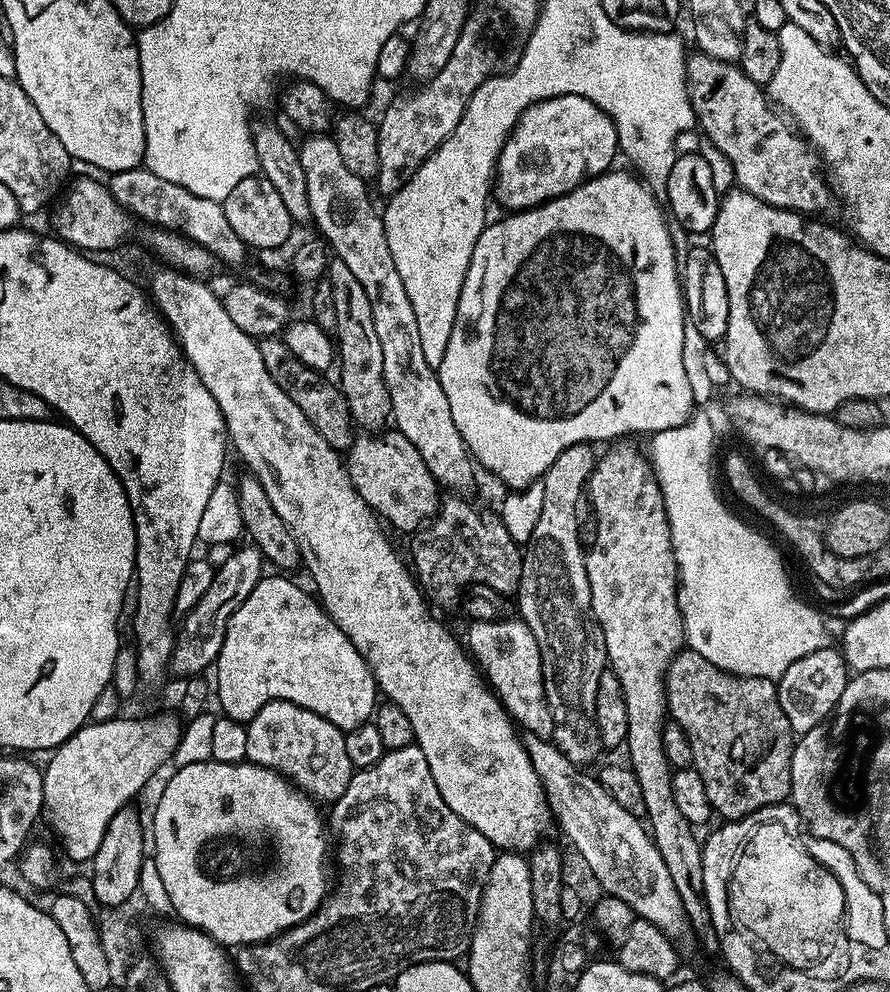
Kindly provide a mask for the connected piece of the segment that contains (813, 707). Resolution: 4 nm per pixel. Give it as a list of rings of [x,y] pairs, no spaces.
[[[829,646],[822,650],[814,650],[806,654],[806,658],[798,658],[794,666],[782,674],[776,685],[778,702],[782,706],[782,714],[790,722],[793,733],[803,734],[821,727],[828,715],[836,712],[836,703],[842,698],[842,690],[846,690],[846,682],[850,669],[844,661],[843,651]]]

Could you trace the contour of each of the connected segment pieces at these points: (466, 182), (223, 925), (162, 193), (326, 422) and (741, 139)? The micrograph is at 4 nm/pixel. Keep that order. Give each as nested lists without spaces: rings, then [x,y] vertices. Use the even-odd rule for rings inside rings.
[[[482,82],[482,86],[478,86],[476,89],[480,92],[480,104],[468,104],[466,106],[466,110],[470,110],[472,107],[472,120],[460,120],[464,124],[464,128],[455,128],[449,136],[447,136],[443,142],[439,144],[439,146],[433,150],[430,154],[430,158],[432,159],[432,168],[424,168],[423,166],[418,166],[418,170],[411,176],[408,180],[404,181],[403,186],[393,196],[387,197],[386,203],[388,204],[385,208],[382,208],[382,219],[384,222],[384,233],[386,234],[386,246],[390,246],[390,258],[394,258],[396,260],[396,265],[398,266],[398,274],[402,277],[402,286],[406,286],[406,298],[410,298],[410,306],[414,306],[414,315],[418,318],[418,335],[422,338],[422,355],[426,357],[426,362],[430,367],[434,369],[439,369],[440,363],[442,362],[442,354],[446,354],[446,342],[450,342],[450,330],[454,330],[454,318],[458,314],[458,298],[462,294],[462,282],[466,278],[466,270],[470,266],[470,258],[474,254],[474,246],[478,242],[478,238],[482,234],[482,230],[489,223],[490,215],[488,216],[488,196],[490,200],[490,193],[494,188],[494,177],[496,175],[496,163],[498,162],[498,158],[502,154],[502,148],[498,148],[496,150],[496,136],[508,136],[512,132],[512,125],[515,125],[516,117],[518,115],[517,109],[512,108],[500,108],[500,98],[502,98],[502,88],[483,88],[486,86],[486,82]]]
[[[207,760],[206,762],[194,762],[190,766],[182,766],[181,768],[175,769],[171,773],[173,776],[169,778],[164,784],[164,789],[160,792],[160,797],[156,800],[156,809],[152,812],[152,828],[150,824],[150,848],[154,851],[154,857],[158,864],[158,871],[160,877],[162,877],[163,885],[166,886],[166,891],[169,894],[167,903],[172,906],[173,910],[177,912],[179,919],[183,923],[187,924],[190,928],[197,928],[202,930],[210,938],[214,938],[217,944],[224,945],[225,949],[235,950],[246,944],[261,944],[263,940],[273,940],[274,937],[279,936],[280,933],[284,932],[288,928],[295,927],[296,924],[300,924],[303,920],[307,920],[309,916],[315,914],[316,909],[324,903],[326,897],[330,892],[330,884],[328,888],[328,872],[324,869],[324,863],[328,860],[328,836],[324,833],[324,816],[320,813],[321,805],[317,801],[313,800],[307,792],[295,787],[288,777],[284,776],[281,772],[275,772],[270,770],[266,766],[261,764],[227,764],[226,762],[218,762],[217,760]]]
[[[143,166],[111,173],[106,183],[114,199],[127,212],[131,212],[137,221],[145,220],[145,225],[168,228],[171,232],[182,234],[187,240],[193,240],[210,250],[210,254],[216,257],[221,265],[243,262],[246,245],[242,238],[238,238],[238,234],[234,234],[221,201],[198,198],[198,194],[190,194],[190,190],[174,182],[166,182],[166,178],[158,178],[158,174]]]
[[[264,338],[259,341],[259,346],[262,362],[266,362],[266,374],[270,374],[270,378],[282,386],[290,402],[294,402],[294,406],[306,414],[310,426],[314,426],[314,430],[318,430],[318,434],[322,434],[322,438],[326,438],[332,448],[341,454],[347,453],[354,439],[354,421],[339,387],[333,381],[331,384],[325,373],[310,370],[306,362],[298,362],[298,358],[290,354],[290,346],[286,346],[283,338]]]
[[[699,50],[693,52],[688,56],[686,74],[696,124],[732,163],[735,183],[775,208],[824,214],[820,212],[826,211],[832,200],[834,204],[834,192],[812,145],[777,111],[761,85],[746,78],[739,63],[719,60]]]

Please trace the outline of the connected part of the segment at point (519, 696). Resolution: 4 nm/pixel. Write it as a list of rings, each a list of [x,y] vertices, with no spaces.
[[[519,618],[473,620],[467,626],[467,651],[474,657],[492,691],[500,697],[508,715],[527,735],[551,737],[554,718],[546,702],[542,682],[542,658],[538,654],[538,642],[534,642],[530,626],[526,626],[526,622]]]

